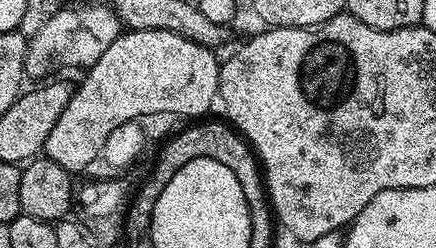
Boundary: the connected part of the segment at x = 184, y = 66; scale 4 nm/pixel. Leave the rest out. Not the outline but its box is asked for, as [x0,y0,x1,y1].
[43,29,221,175]

